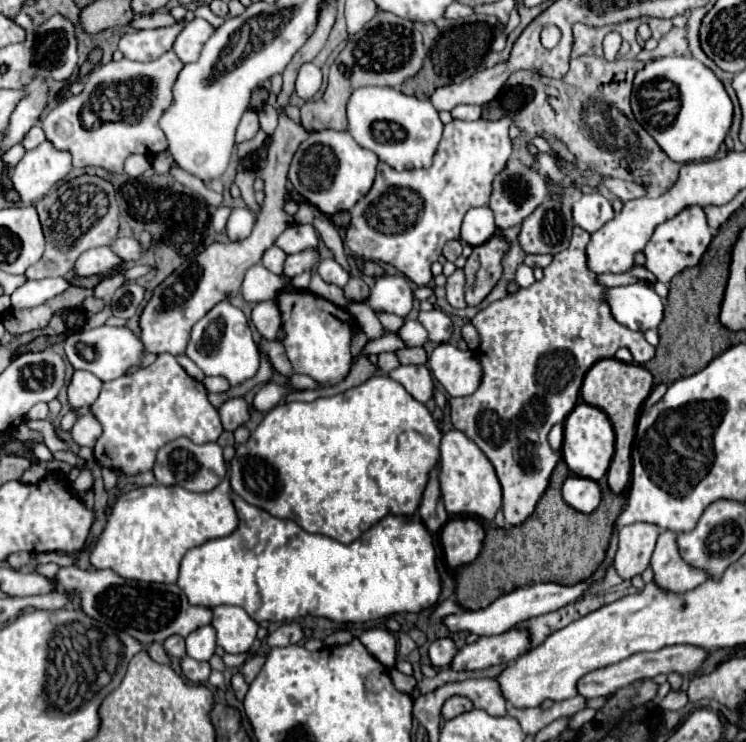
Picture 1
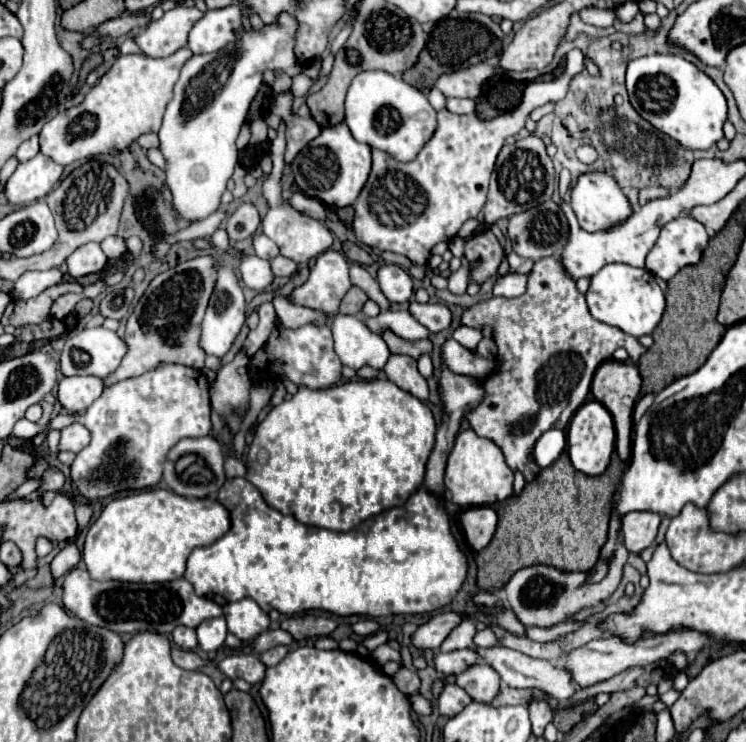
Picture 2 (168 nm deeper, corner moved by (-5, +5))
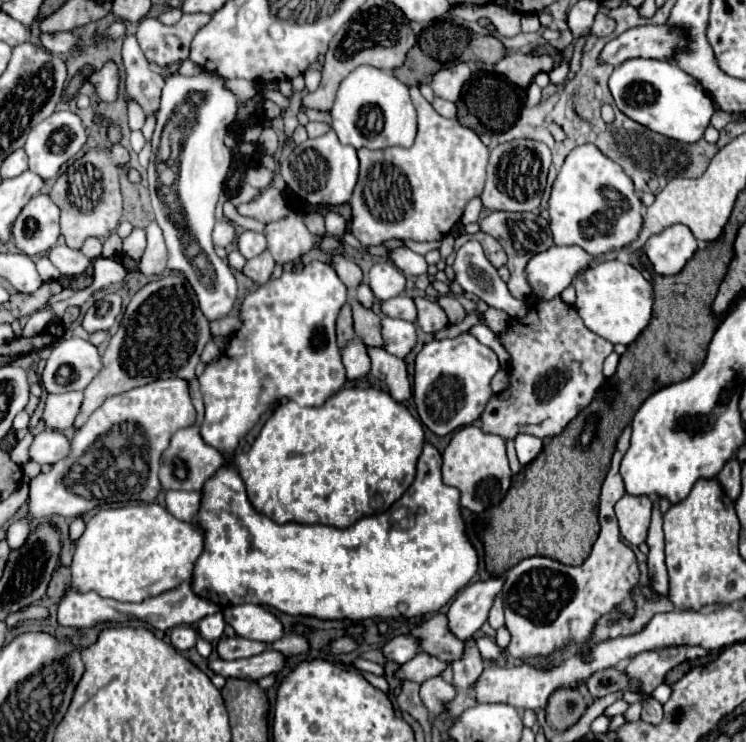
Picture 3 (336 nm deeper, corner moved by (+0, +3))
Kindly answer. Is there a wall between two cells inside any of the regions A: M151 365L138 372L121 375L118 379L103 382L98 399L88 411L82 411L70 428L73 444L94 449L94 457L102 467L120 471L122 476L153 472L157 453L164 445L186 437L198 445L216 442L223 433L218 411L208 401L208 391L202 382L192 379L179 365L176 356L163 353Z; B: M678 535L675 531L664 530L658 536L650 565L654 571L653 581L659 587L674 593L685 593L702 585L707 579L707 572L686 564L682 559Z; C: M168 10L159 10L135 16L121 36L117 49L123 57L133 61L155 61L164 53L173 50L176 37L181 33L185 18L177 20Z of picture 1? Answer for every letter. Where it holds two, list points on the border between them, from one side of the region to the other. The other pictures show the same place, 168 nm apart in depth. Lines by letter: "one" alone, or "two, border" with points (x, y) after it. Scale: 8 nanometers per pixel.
A: two, border (87, 411), (101, 426), (101, 433), (92, 445), (93, 447)
B: one
C: two, border (176, 19), (173, 23), (158, 28), (130, 29)

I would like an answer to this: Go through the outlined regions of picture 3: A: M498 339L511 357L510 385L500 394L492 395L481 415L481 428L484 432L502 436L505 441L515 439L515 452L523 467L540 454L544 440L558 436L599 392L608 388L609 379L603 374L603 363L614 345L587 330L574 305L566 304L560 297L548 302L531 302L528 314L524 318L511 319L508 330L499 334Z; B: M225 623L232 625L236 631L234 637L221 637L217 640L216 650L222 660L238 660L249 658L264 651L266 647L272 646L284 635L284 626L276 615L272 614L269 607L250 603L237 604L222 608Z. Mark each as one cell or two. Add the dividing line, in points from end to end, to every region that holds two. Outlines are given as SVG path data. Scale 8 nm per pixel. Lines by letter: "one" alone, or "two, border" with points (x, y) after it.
A: two, border (515, 439), (520, 433), (530, 433), (543, 440)
B: two, border (236, 635), (262, 641), (267, 646)

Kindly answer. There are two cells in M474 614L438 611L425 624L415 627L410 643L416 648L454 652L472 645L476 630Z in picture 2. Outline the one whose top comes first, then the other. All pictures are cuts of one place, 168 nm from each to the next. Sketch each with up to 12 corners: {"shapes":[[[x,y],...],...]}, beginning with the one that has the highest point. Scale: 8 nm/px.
{"shapes":[[[453,611],[434,613],[414,628],[410,643],[438,651],[443,640],[461,624]],[[472,617],[462,622],[439,645],[454,652],[472,645],[476,630]]]}

